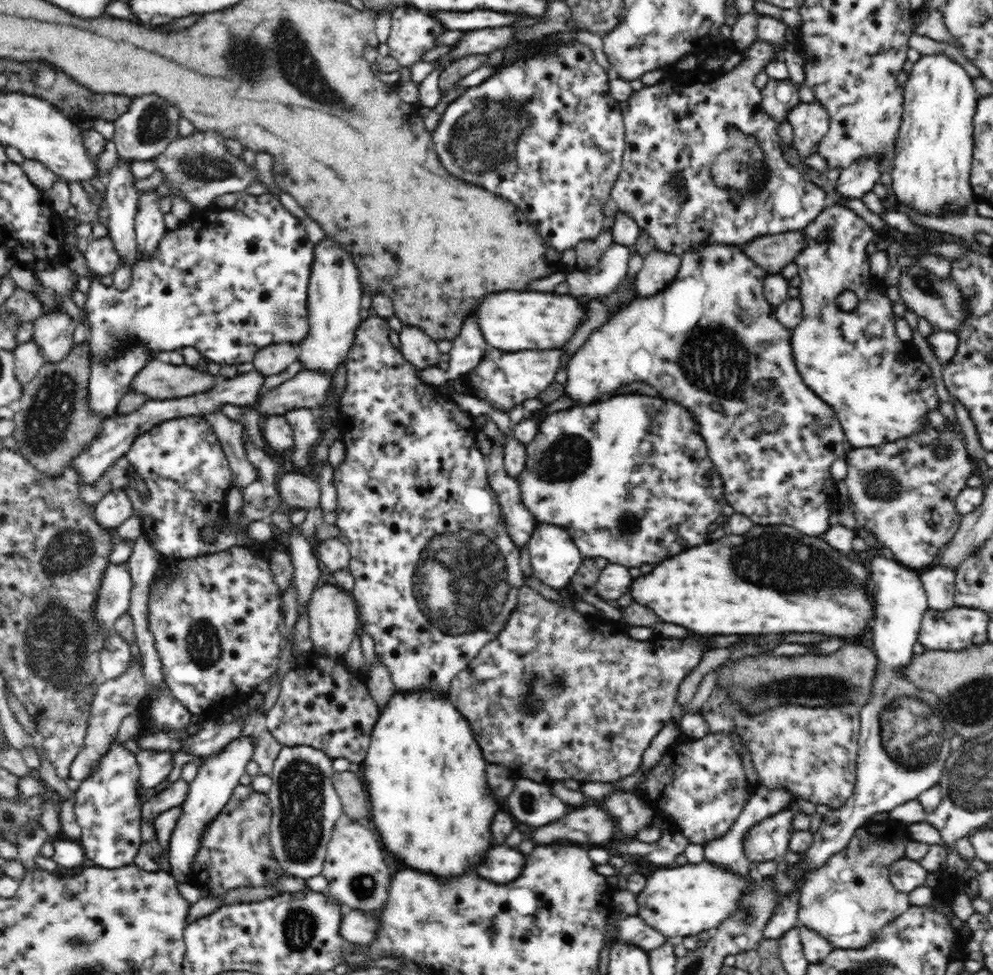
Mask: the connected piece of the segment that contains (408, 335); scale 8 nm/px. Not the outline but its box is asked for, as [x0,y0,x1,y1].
[399,325,441,369]

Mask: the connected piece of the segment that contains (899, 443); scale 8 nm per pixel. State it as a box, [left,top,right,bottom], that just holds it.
[844,426,976,572]

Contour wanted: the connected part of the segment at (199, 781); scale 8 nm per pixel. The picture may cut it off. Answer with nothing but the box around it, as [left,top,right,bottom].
[169,734,256,884]

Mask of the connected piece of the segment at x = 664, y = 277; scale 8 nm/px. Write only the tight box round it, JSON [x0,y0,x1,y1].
[635,250,681,298]

